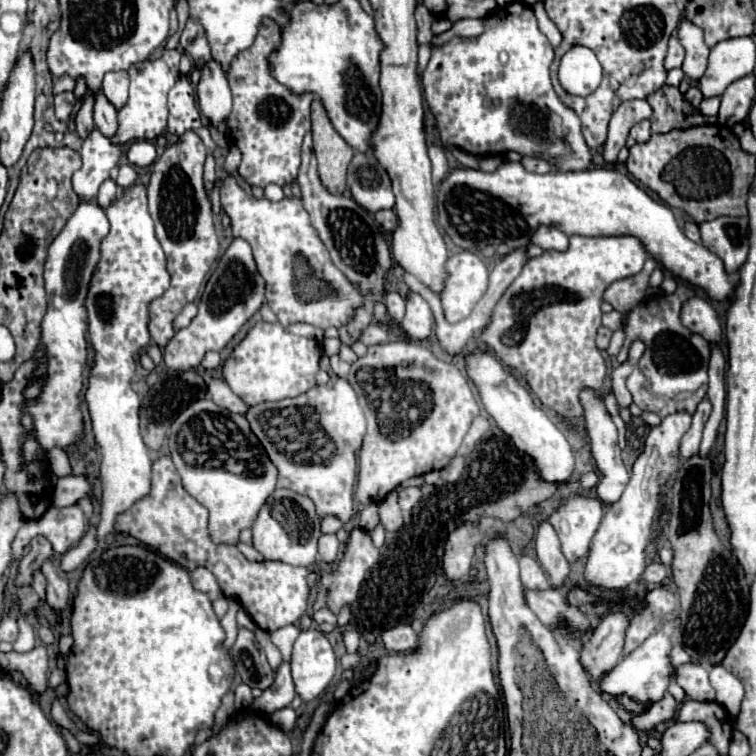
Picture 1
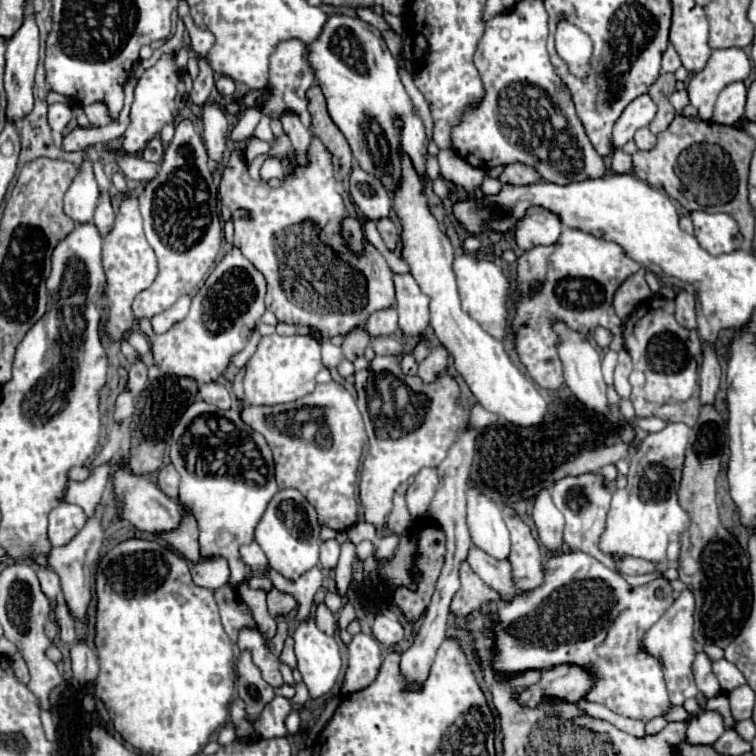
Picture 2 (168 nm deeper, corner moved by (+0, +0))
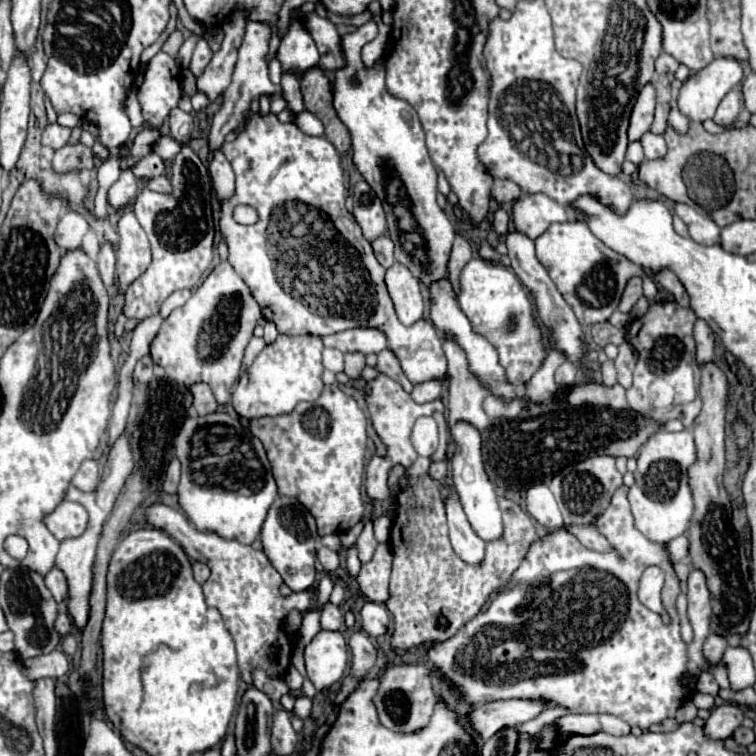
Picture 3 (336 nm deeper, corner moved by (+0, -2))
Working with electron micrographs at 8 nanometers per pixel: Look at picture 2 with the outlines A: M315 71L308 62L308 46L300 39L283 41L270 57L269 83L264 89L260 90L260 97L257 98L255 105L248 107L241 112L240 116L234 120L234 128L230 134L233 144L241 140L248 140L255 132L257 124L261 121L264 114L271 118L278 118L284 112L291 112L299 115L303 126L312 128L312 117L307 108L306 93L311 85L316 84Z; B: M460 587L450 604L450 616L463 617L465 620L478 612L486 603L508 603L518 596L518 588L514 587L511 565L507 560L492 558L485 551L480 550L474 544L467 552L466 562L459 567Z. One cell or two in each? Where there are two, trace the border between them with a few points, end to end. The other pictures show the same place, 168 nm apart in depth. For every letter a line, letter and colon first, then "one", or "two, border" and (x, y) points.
A: two, border (269, 86), (269, 95), (263, 101), (264, 113)
B: two, border (465, 562), (499, 596), (500, 602)

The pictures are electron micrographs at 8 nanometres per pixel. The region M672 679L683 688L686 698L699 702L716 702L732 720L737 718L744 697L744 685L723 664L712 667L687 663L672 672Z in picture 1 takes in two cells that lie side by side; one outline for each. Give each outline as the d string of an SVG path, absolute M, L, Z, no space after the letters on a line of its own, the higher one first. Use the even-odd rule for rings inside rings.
M687 663L672 672L672 679L683 688L686 698L699 702L714 702L715 691L711 686L709 667Z
M723 664L709 667L709 672L711 686L716 694L714 702L719 703L731 719L735 720L744 697L744 685Z

